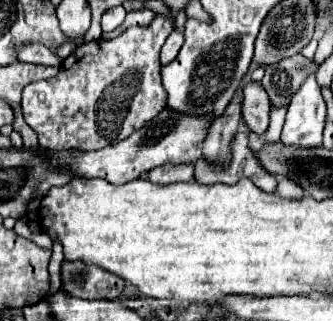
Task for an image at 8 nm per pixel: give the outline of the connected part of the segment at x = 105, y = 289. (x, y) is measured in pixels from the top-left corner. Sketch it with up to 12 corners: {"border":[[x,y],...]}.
{"border":[[63,262],[63,286],[81,298],[117,298],[125,282],[83,262]]}

